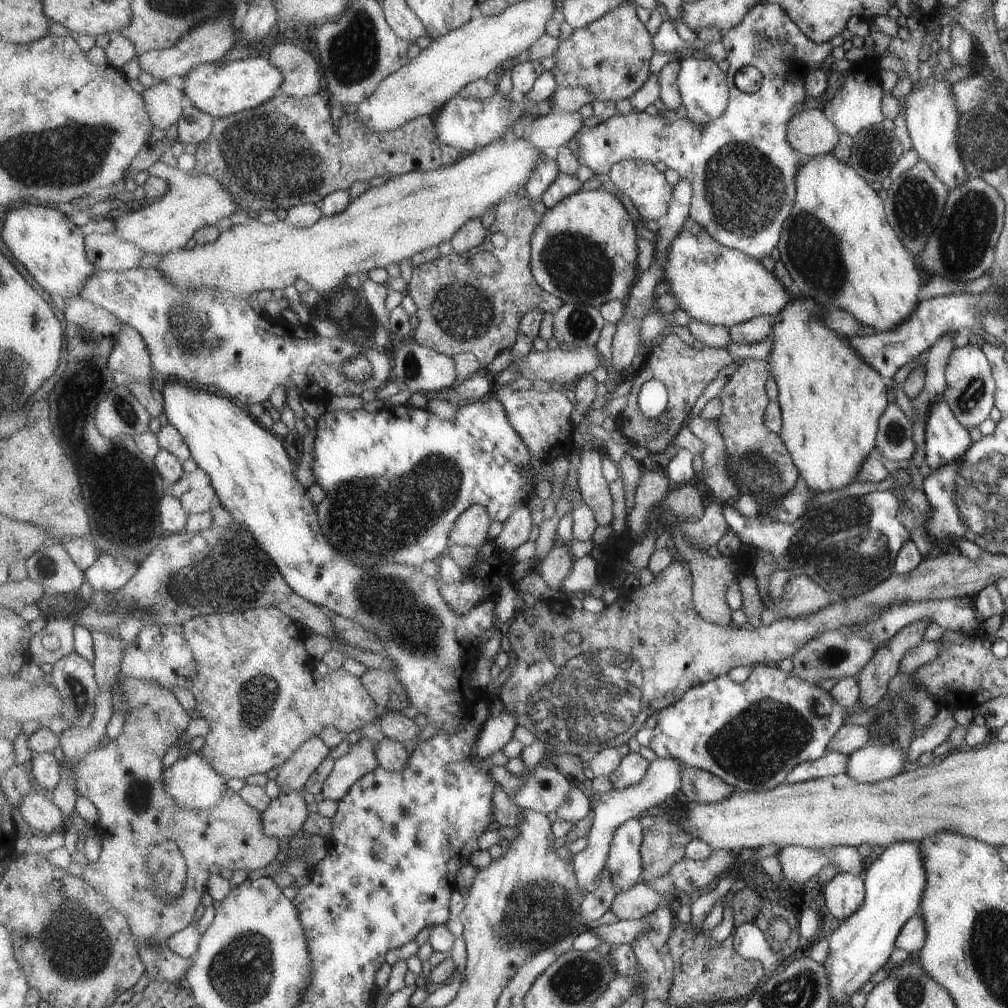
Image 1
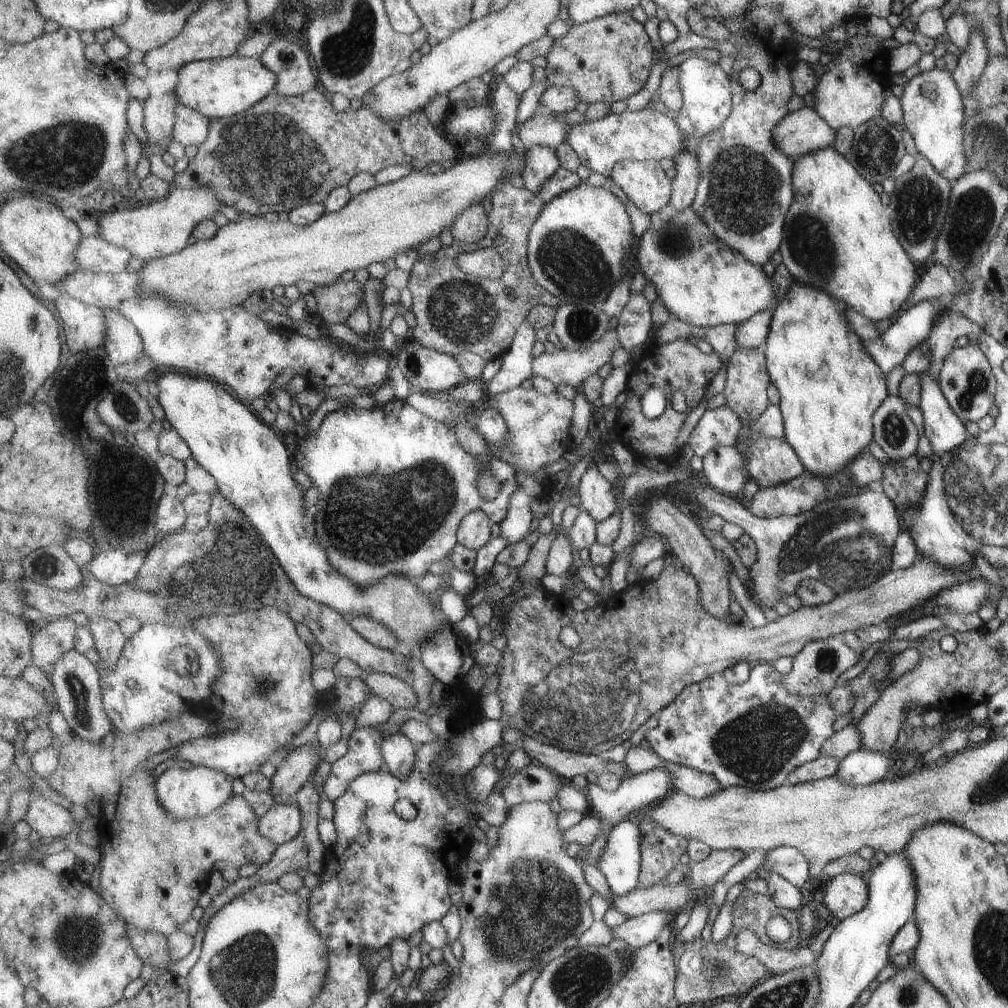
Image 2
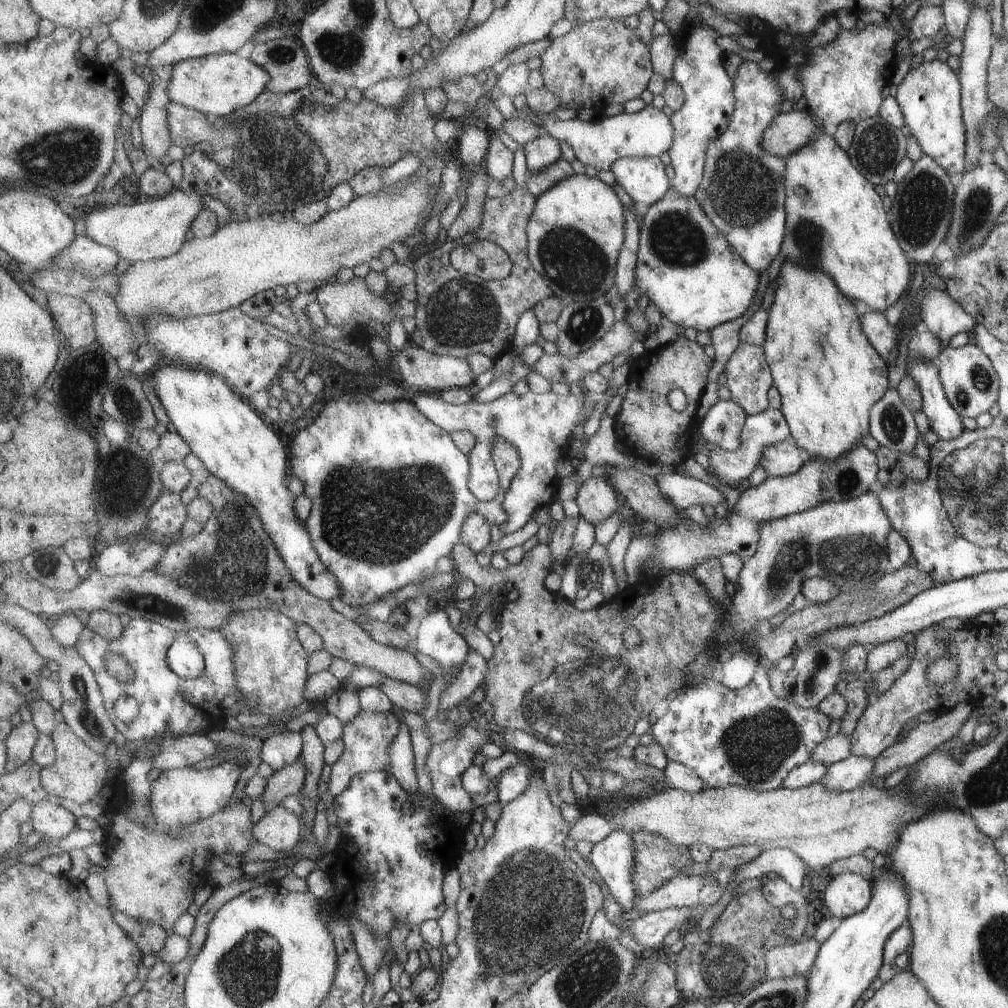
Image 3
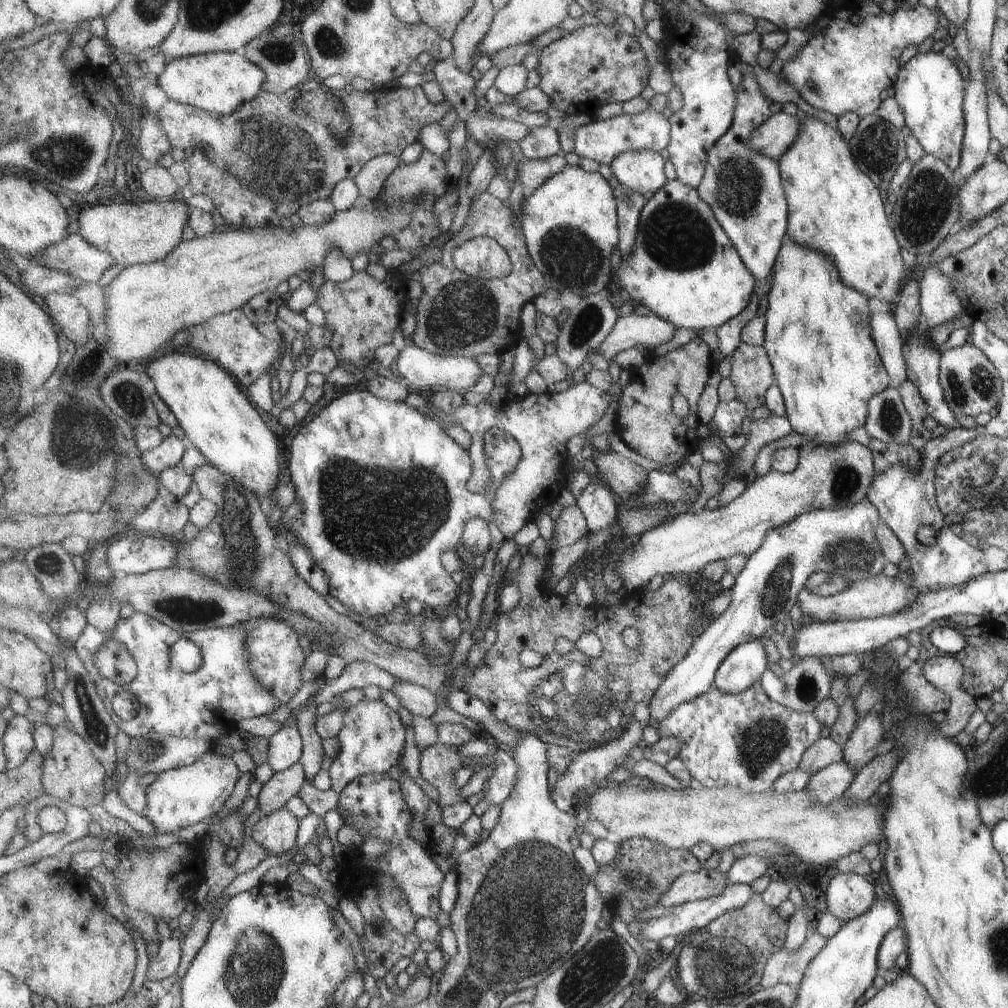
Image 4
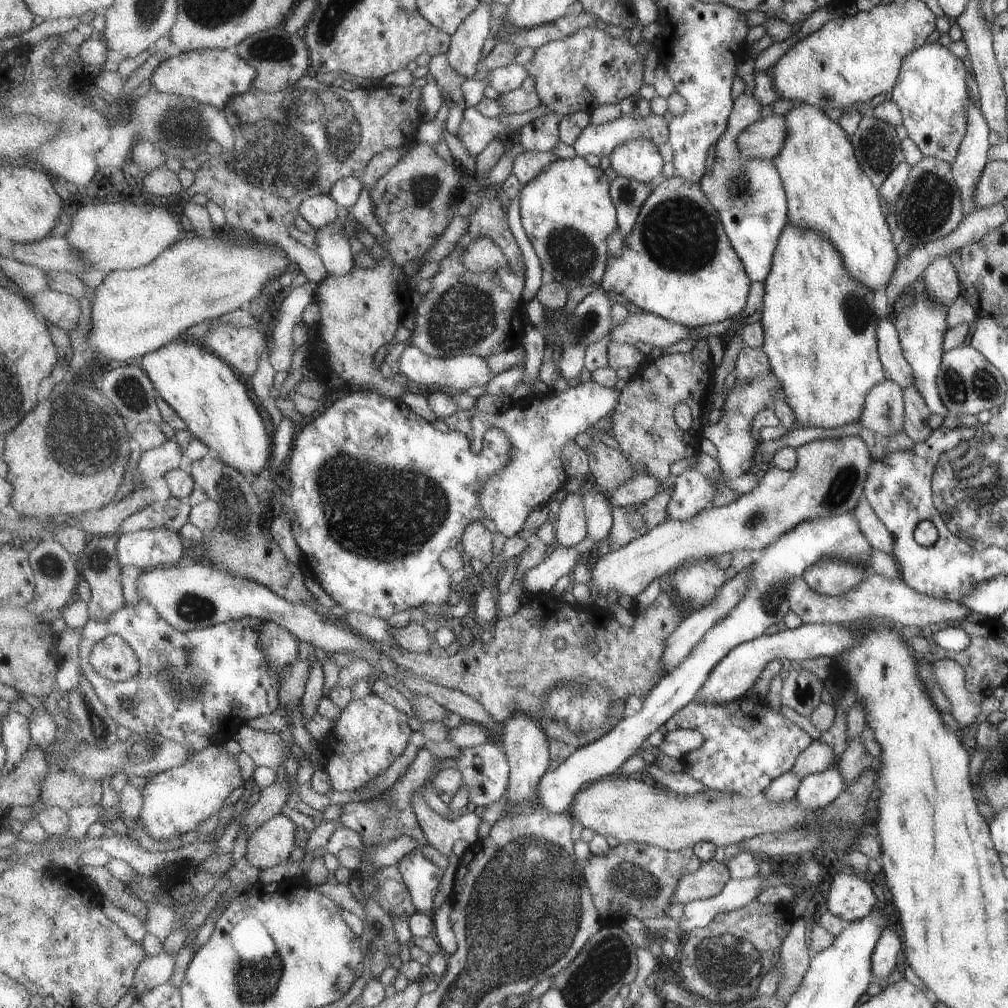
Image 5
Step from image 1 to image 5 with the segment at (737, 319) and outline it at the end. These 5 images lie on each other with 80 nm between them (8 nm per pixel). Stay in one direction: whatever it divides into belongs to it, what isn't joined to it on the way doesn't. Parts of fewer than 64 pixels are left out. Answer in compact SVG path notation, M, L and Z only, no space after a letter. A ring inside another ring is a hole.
M676 175L666 179L647 198L633 232L624 238L621 256L610 256L609 266L600 287L607 294L621 294L643 312L657 314L693 329L737 315L746 305L752 282L725 235L720 216L717 216L716 209L709 204L699 186L698 183L689 182Z

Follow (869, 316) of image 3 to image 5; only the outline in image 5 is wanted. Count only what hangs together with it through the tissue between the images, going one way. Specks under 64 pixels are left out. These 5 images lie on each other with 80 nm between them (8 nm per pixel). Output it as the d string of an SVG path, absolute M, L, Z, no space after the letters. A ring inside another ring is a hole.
M892 316L879 320L876 327L876 348L880 352L885 379L901 389L912 386L913 376L907 360L903 357Z

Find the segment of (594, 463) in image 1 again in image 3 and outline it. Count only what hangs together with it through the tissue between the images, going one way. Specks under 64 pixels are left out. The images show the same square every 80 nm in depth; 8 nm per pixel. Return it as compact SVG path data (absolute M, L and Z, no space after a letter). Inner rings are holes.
M607 475L604 478L587 478L581 484L575 501L580 507L582 517L595 526L605 522L619 510L617 490Z

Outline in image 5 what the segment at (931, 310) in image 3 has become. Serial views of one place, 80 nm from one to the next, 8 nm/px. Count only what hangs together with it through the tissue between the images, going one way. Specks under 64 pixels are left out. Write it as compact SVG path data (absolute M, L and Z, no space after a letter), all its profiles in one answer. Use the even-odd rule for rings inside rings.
M937 256L918 277L931 302L941 304L947 311L959 295L956 270L948 256Z

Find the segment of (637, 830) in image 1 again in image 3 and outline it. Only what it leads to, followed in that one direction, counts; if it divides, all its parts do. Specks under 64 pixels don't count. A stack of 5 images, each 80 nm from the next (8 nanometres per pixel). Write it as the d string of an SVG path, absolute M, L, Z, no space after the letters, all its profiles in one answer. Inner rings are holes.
M616 828L589 854L592 865L604 880L622 911L635 908L635 836L625 828Z

